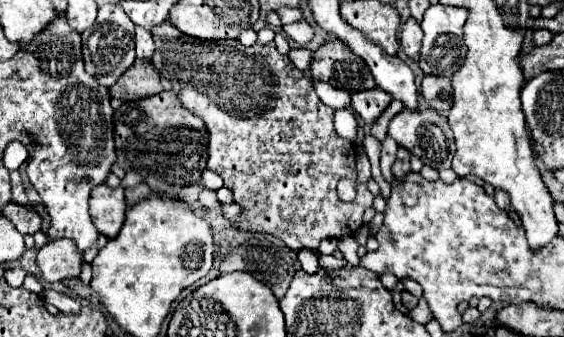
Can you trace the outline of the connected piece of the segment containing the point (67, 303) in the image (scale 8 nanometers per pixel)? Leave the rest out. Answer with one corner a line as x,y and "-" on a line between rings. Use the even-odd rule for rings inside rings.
45,291
45,303
55,305
65,315
81,311
81,303
77,299
71,299
71,297
67,297
63,293
57,293
57,291

